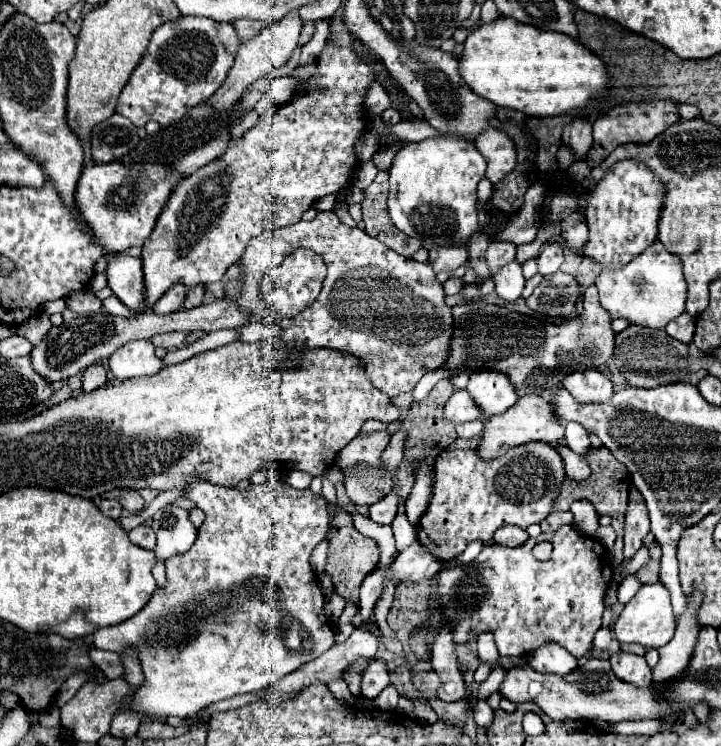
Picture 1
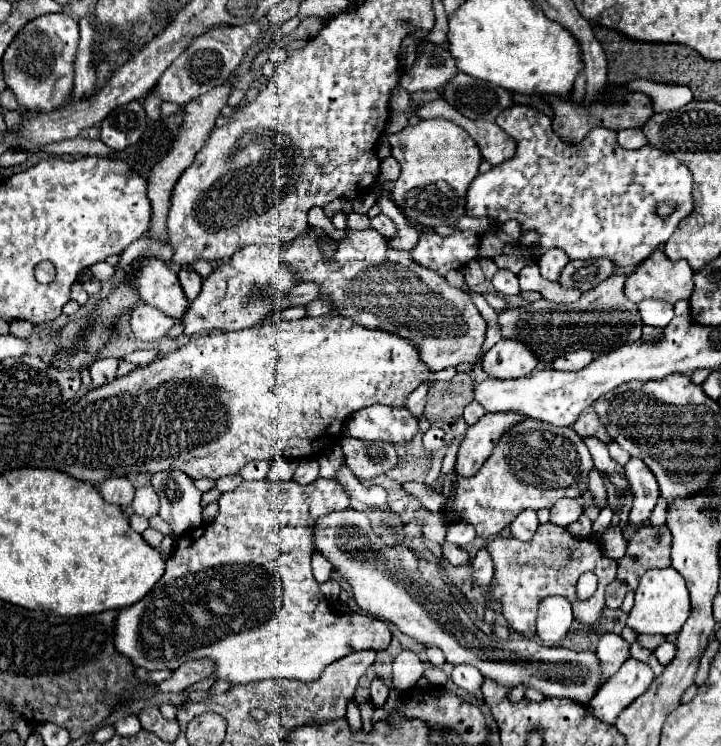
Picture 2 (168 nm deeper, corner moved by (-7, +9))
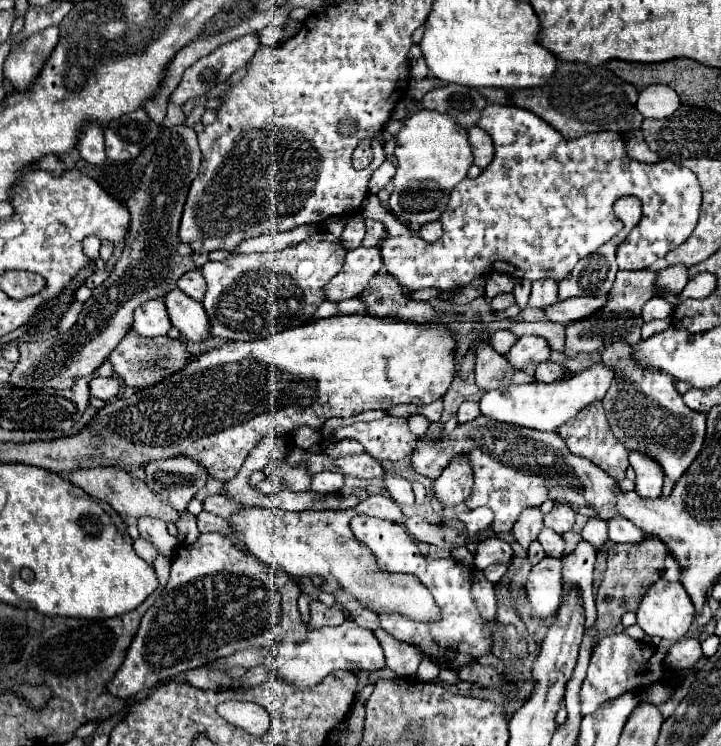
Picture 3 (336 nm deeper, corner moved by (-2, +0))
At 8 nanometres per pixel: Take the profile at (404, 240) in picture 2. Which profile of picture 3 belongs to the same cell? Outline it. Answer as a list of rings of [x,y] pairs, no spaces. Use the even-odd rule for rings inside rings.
[[[358,247],[346,255],[346,261],[336,277],[324,289],[326,301],[342,301],[350,297],[358,297],[368,281],[382,269],[380,247]]]

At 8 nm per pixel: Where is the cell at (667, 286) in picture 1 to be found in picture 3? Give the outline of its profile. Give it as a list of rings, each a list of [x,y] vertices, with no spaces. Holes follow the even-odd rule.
[[[670,265],[656,273],[656,295],[680,295],[684,285],[688,283],[688,267],[686,265]]]

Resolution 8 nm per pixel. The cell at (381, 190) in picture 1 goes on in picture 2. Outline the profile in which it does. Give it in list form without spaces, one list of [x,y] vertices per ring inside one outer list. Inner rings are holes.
[[[379,214],[379,216],[371,218],[371,226],[373,226],[381,236],[385,236],[385,238],[393,236],[393,232],[395,232],[395,224],[393,224],[393,220],[387,218],[385,214]]]

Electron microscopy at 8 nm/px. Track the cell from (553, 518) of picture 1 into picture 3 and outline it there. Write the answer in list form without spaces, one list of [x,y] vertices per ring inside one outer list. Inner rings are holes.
[[[554,505],[554,509],[544,517],[544,527],[556,531],[556,533],[566,533],[574,525],[574,511],[568,505]]]

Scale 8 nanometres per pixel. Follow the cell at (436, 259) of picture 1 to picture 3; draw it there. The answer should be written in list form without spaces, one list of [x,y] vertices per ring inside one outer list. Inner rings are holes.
[[[488,105],[478,121],[478,127],[482,127],[492,137],[496,155],[478,179],[466,179],[452,191],[448,207],[440,217],[444,225],[444,235],[436,243],[426,243],[418,235],[386,235],[382,239],[384,269],[412,291],[424,287],[446,291],[456,283],[468,285],[476,275],[488,273],[492,269],[528,281],[544,277],[560,281],[582,257],[594,253],[622,229],[622,221],[612,213],[612,203],[622,193],[632,193],[642,201],[642,219],[638,225],[632,227],[622,245],[618,245],[616,262],[619,270],[642,270],[650,267],[668,251],[684,243],[698,223],[702,193],[696,175],[690,169],[678,167],[670,161],[648,165],[626,157],[622,149],[622,135],[618,133],[598,131],[566,141],[546,121],[540,121],[540,117],[536,117],[534,113],[528,113],[526,109],[514,105]],[[628,241],[636,245],[632,253],[624,249]]]

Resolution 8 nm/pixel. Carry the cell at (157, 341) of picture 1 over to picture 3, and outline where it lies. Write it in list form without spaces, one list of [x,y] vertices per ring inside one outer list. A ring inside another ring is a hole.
[[[324,231],[282,251],[250,253],[250,255],[238,255],[220,263],[214,263],[214,261],[206,263],[200,269],[200,273],[206,279],[206,295],[202,299],[202,305],[210,321],[210,335],[232,339],[232,341],[252,341],[252,339],[262,339],[262,337],[280,333],[284,329],[292,329],[308,323],[316,307],[324,301],[324,293],[322,293],[324,285],[340,271],[344,257],[346,257],[346,249],[342,247],[340,239]]]

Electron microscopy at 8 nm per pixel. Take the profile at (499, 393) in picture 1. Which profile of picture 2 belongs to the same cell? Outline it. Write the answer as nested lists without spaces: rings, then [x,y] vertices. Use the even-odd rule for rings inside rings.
[[[499,340],[481,362],[481,368],[493,378],[517,378],[529,376],[535,370],[539,358],[521,340]]]

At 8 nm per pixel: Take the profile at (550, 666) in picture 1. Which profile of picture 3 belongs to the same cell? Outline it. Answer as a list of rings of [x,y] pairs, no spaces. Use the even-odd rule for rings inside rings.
[[[546,557],[538,565],[534,565],[528,575],[526,593],[532,607],[532,617],[538,621],[554,619],[562,605],[564,585],[560,571],[560,559]]]

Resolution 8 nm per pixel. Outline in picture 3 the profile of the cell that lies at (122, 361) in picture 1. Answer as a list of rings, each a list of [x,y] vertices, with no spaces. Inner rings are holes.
[[[152,299],[146,305],[138,307],[134,313],[134,325],[132,331],[140,333],[142,337],[158,337],[158,335],[168,335],[170,331],[170,319],[164,307],[164,301]]]

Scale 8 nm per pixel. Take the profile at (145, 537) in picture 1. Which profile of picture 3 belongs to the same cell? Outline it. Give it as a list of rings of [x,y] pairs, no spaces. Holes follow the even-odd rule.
[[[138,537],[138,539],[134,541],[134,551],[136,551],[144,561],[148,561],[148,563],[152,563],[154,557],[158,555],[158,553],[156,553],[156,547],[154,547],[150,541],[144,541],[142,537]]]

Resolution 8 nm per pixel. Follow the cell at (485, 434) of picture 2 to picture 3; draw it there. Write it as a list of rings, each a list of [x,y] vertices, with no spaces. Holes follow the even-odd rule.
[[[456,455],[442,471],[442,475],[436,479],[434,491],[436,497],[442,501],[442,505],[458,505],[470,495],[472,485],[474,479],[470,459],[464,455]]]

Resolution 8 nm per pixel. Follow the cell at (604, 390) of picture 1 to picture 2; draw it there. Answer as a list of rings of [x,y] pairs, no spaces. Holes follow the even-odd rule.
[[[577,350],[577,352],[569,352],[565,356],[559,356],[557,360],[553,360],[553,368],[555,370],[567,370],[567,372],[577,372],[577,368],[585,368],[589,364],[589,360],[593,360],[589,350]]]

